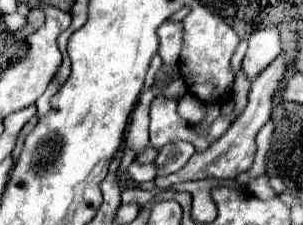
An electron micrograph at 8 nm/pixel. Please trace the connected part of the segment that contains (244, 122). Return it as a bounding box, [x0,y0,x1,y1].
[156,56,286,188]

